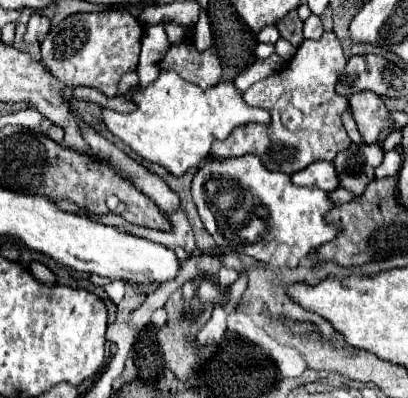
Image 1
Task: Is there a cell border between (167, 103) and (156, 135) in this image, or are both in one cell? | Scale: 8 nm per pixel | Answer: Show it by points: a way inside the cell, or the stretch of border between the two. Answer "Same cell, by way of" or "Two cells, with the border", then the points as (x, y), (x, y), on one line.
Same cell, by way of (158, 120)

